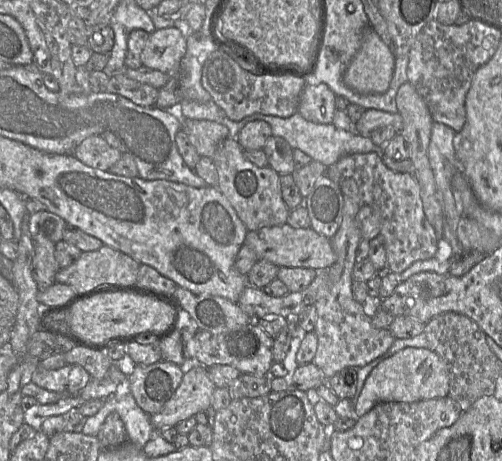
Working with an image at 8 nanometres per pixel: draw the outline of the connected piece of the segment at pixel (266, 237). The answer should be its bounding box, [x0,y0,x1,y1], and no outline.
[244,223,337,270]

